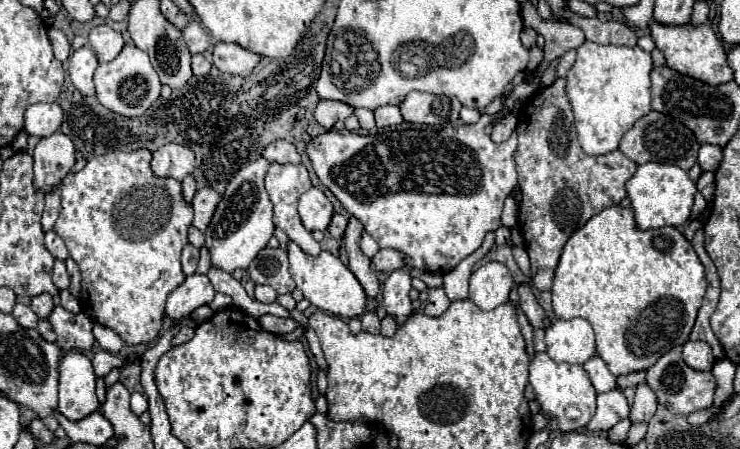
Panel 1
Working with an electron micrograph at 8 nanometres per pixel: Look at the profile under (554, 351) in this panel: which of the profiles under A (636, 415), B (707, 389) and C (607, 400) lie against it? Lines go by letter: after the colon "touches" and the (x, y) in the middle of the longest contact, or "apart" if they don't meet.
A: apart
B: apart
C: apart

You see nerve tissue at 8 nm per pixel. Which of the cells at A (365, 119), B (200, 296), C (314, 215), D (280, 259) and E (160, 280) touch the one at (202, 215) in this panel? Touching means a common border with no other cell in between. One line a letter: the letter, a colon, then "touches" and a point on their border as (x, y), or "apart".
A: apart
B: apart
C: apart
D: apart
E: touches (192, 213)

